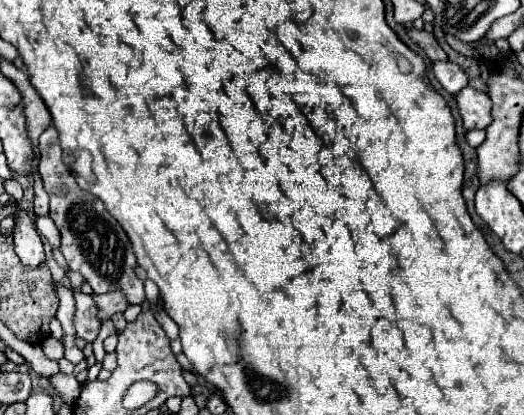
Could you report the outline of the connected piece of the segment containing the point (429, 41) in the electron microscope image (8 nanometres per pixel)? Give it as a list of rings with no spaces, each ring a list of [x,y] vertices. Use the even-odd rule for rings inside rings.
[[[411,28],[411,30],[409,30],[409,38],[411,38],[415,44],[419,44],[433,62],[437,62],[437,60],[447,60],[447,54],[443,52],[443,48],[439,46],[439,42],[435,40],[433,34],[429,34],[429,32],[425,32],[425,30],[415,30],[415,28]]]

